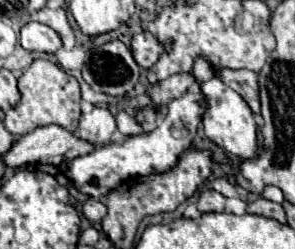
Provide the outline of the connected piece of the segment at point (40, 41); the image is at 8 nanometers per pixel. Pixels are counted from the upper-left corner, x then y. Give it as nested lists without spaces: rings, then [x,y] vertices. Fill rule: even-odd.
[[[27,22],[21,28],[21,46],[31,52],[55,54],[59,48],[63,48],[63,42],[53,28],[39,22]]]

